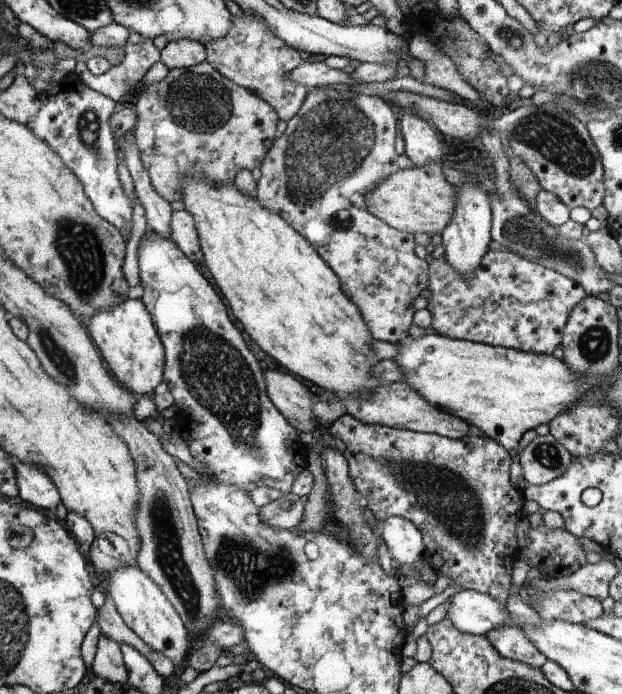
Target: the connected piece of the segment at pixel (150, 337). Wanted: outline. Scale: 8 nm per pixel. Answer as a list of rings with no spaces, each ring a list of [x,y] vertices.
[[[126,300],[118,307],[98,312],[92,316],[88,332],[103,353],[108,368],[128,391],[136,396],[152,394],[152,390],[162,382],[164,348],[151,315],[140,300]]]

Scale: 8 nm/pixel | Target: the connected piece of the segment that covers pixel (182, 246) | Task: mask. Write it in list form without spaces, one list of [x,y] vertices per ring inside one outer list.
[[[187,211],[171,215],[171,239],[188,258],[202,264],[204,256],[193,216]]]

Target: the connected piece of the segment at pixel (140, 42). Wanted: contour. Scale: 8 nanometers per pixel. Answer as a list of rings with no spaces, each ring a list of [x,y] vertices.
[[[130,31],[125,44],[125,57],[119,65],[111,66],[107,73],[96,76],[90,72],[86,63],[77,62],[74,75],[91,89],[96,89],[112,100],[123,102],[130,95],[131,85],[140,87],[146,72],[160,60],[161,52],[154,45],[153,39]]]

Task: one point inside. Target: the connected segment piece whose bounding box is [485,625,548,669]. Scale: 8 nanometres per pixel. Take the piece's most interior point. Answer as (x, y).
(510, 641)

